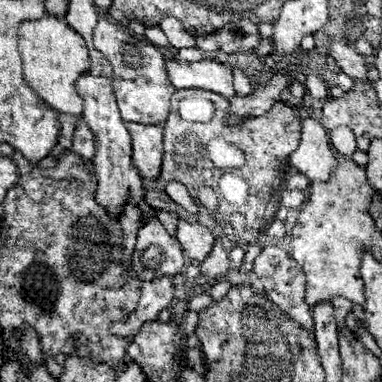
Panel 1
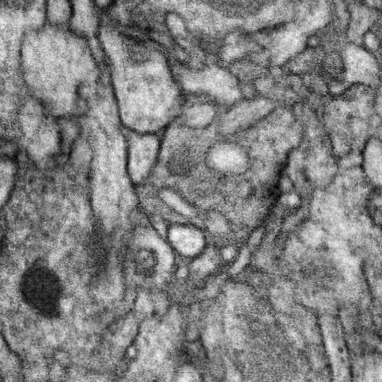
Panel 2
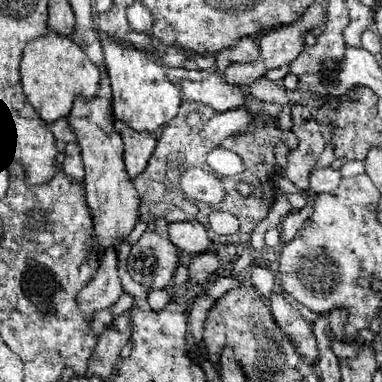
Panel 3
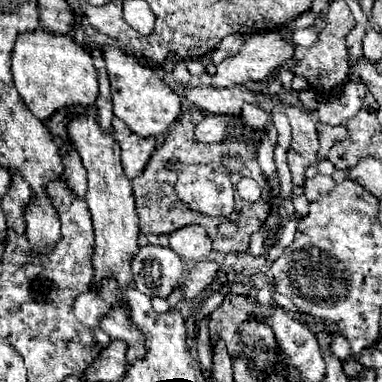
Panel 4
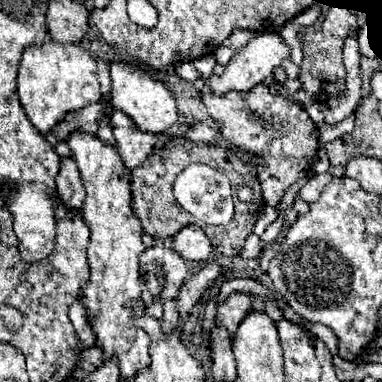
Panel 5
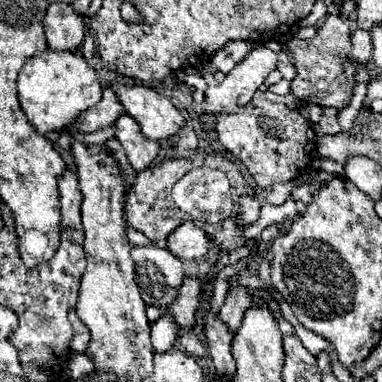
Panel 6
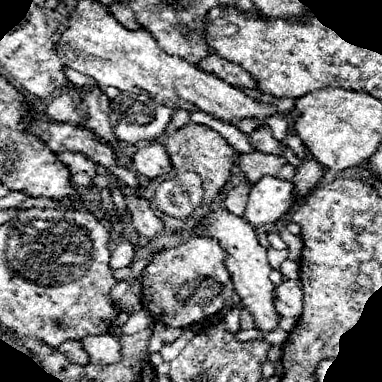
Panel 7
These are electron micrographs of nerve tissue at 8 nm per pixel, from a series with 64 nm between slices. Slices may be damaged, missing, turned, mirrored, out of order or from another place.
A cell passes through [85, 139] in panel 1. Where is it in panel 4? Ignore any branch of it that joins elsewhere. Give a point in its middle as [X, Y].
[76, 175]

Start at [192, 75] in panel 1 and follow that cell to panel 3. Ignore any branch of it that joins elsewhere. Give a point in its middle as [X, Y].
[214, 92]

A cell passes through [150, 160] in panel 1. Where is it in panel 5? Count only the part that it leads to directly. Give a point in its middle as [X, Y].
[134, 146]

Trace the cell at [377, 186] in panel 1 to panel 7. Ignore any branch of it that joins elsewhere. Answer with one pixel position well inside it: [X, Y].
[106, 350]

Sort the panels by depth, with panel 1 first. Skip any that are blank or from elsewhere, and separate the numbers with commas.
1, 2, 3, 4, 5, 6, 7

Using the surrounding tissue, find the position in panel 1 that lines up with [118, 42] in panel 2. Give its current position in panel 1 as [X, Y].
[114, 46]

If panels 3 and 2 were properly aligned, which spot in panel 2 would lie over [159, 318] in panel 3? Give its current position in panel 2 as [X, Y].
[161, 319]

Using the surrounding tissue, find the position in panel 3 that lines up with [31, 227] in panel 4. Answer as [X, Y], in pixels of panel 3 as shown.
[23, 227]

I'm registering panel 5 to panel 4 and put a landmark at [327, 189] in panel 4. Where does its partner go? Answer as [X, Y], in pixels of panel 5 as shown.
[327, 184]

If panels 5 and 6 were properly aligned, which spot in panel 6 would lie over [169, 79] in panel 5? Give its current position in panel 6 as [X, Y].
[167, 84]

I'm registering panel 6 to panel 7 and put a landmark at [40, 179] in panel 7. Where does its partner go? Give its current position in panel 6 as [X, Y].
[263, 327]

